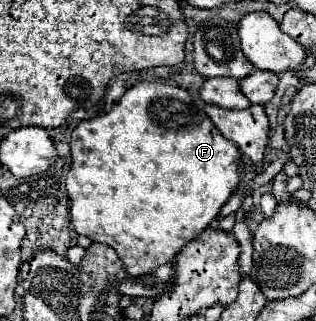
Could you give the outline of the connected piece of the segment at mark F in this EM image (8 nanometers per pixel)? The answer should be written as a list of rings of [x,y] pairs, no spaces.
[[[137,82],[131,88],[127,88],[127,92],[121,96],[119,102],[113,104],[113,108],[109,112],[101,112],[89,120],[79,122],[75,126],[75,130],[71,132],[71,170],[67,174],[67,196],[71,200],[73,228],[77,234],[85,234],[93,242],[111,246],[119,254],[119,258],[125,264],[125,270],[131,276],[153,272],[157,266],[175,258],[177,250],[181,250],[181,246],[185,246],[185,242],[191,242],[193,238],[197,238],[197,234],[201,234],[211,224],[211,220],[219,214],[221,206],[227,202],[227,198],[239,184],[239,170],[237,170],[239,160],[241,160],[239,148],[221,136],[221,132],[213,126],[209,116],[193,102],[193,98],[187,90],[169,86],[163,82]]]

